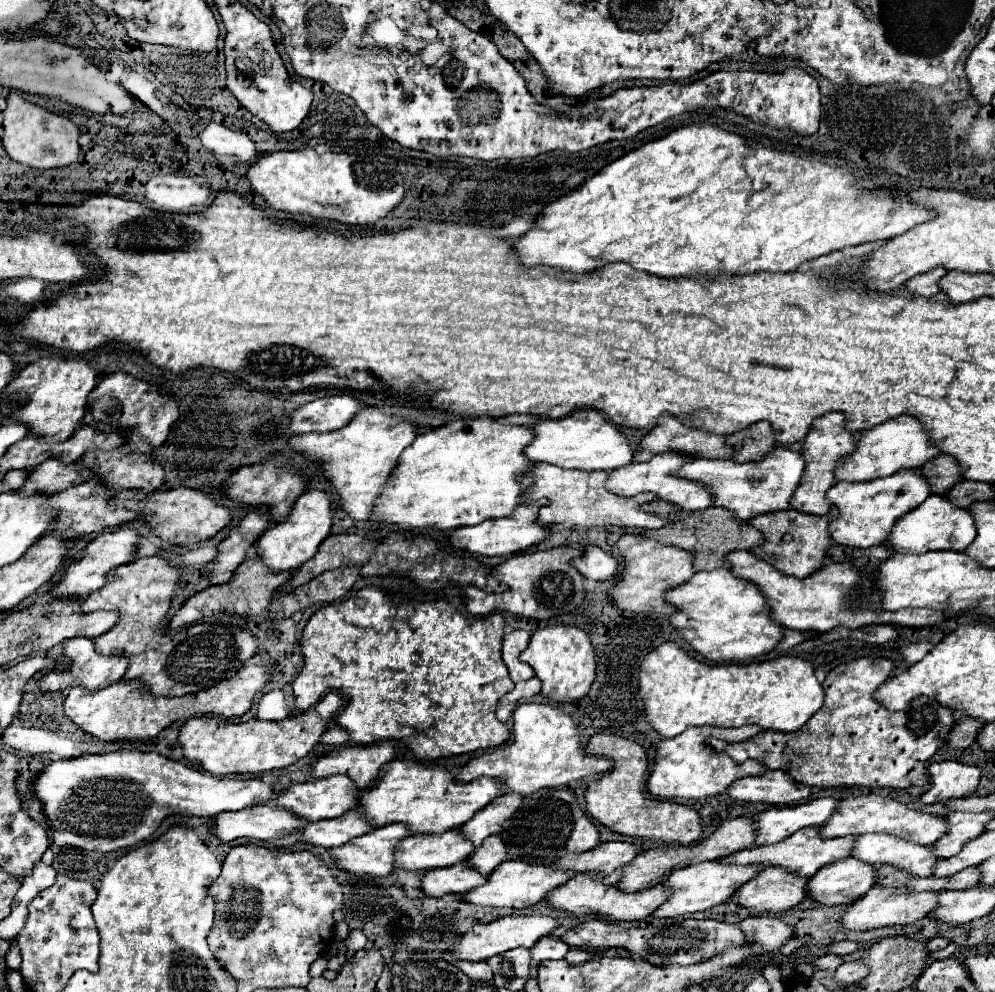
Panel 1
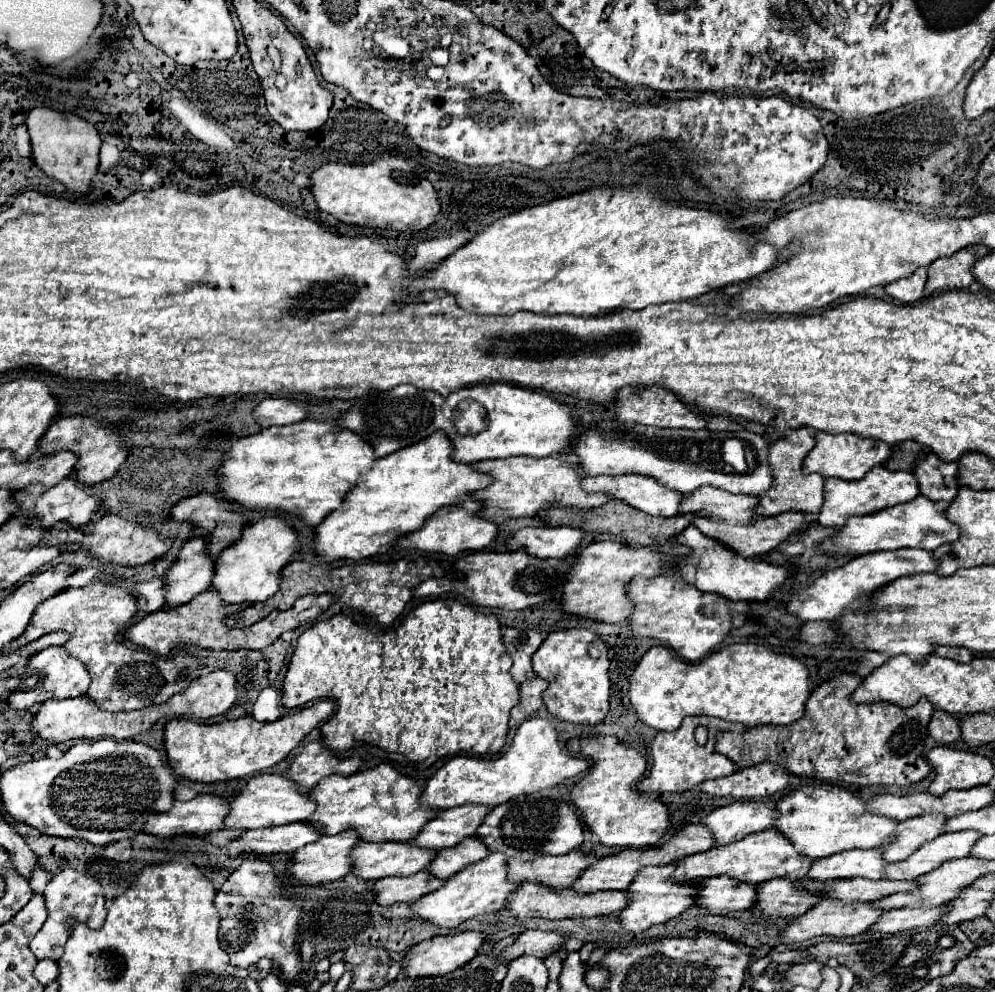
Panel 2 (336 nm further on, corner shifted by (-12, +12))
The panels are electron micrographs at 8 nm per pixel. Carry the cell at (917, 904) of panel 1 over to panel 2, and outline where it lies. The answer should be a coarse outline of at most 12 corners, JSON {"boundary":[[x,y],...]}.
{"boundary":[[823,898],[781,942],[867,932],[885,912],[873,902]]}

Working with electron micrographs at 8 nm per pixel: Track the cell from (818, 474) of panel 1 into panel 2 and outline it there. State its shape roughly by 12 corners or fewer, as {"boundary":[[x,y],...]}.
{"boundary":[[807,426],[769,448],[775,482],[755,512],[821,510],[825,476],[803,474]]}

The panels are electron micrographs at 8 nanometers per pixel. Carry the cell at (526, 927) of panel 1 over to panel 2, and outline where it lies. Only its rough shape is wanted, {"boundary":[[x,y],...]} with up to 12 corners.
{"boundary":[[483,932],[435,936],[405,956],[407,976],[441,976],[473,960]]}

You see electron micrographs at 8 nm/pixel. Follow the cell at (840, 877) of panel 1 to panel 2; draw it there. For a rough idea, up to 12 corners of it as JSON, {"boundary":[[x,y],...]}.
{"boundary":[[775,878],[759,884],[753,910],[803,916],[823,896]]}

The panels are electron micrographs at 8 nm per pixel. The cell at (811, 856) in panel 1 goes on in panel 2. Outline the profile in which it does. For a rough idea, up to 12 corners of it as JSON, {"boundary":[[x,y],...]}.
{"boundary":[[779,830],[677,862],[675,882],[803,878],[813,860]]}

